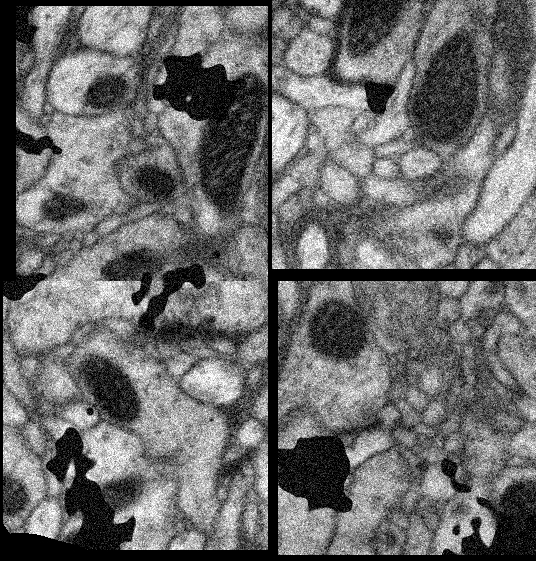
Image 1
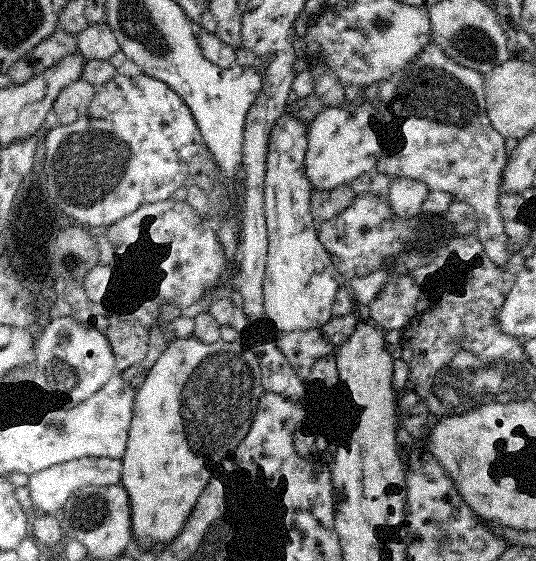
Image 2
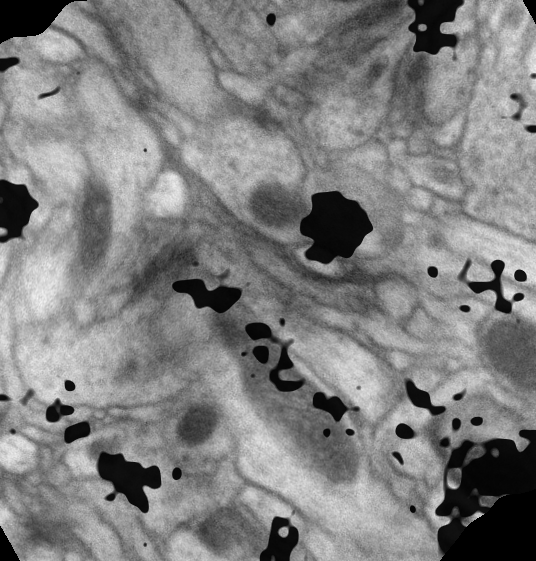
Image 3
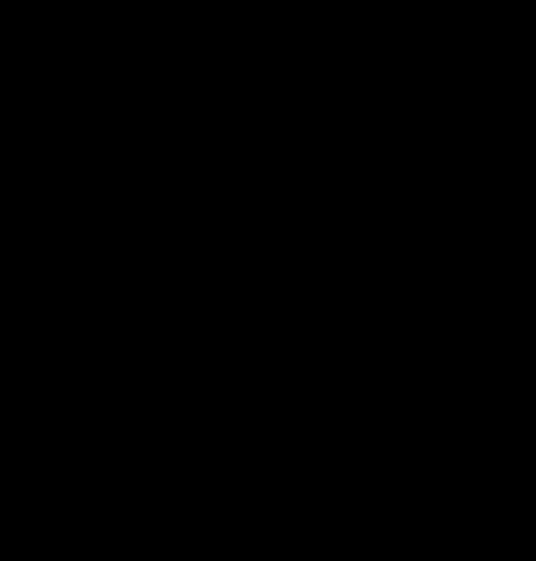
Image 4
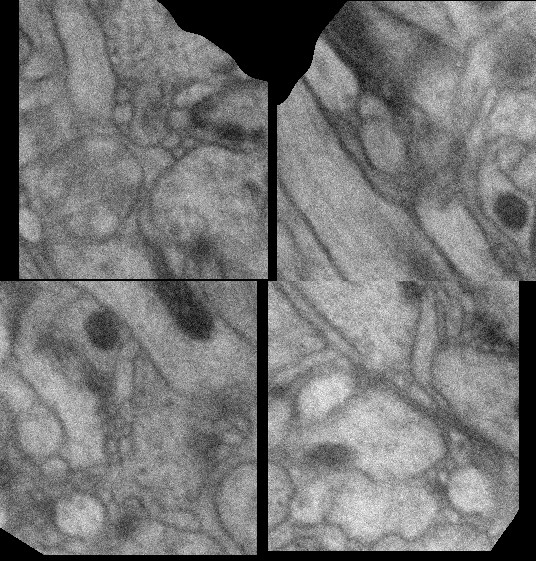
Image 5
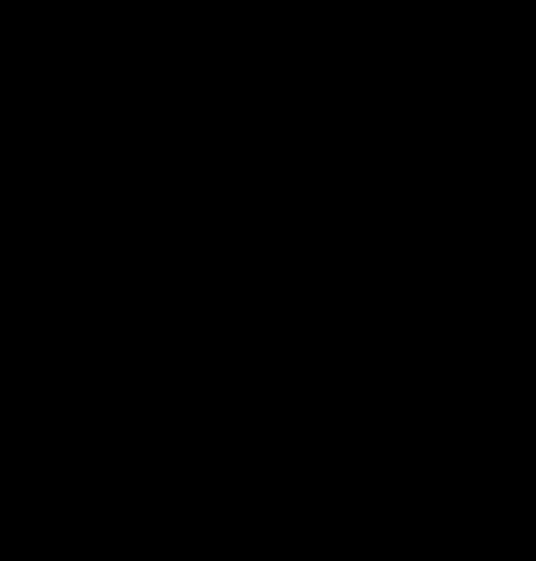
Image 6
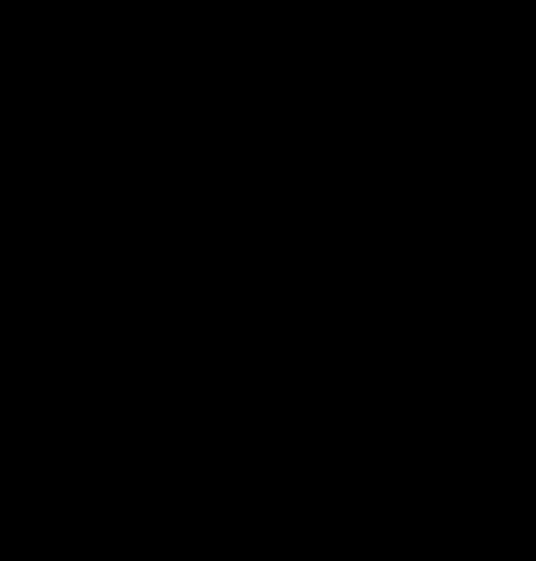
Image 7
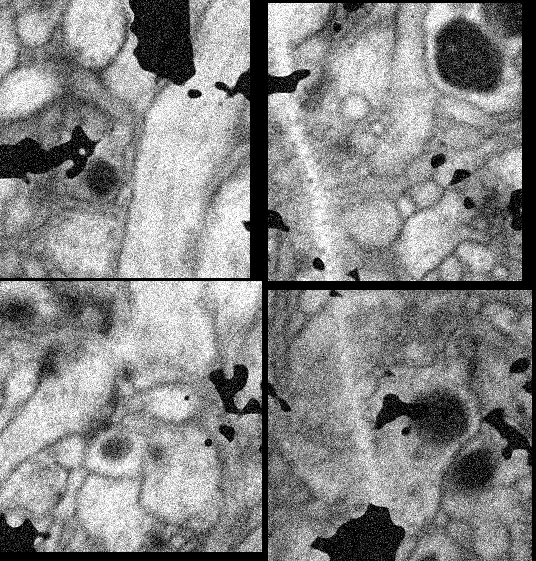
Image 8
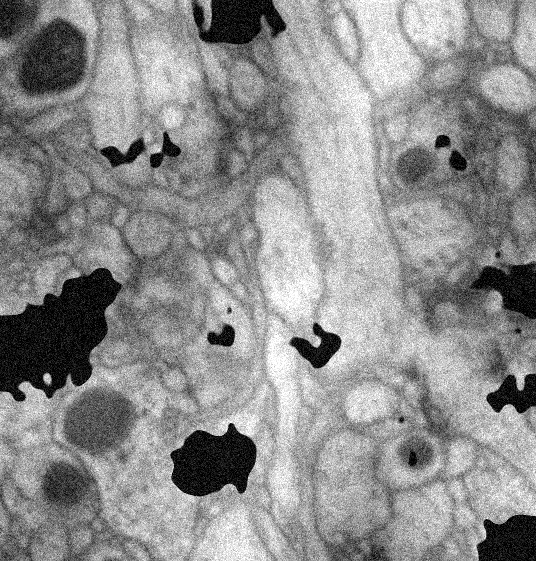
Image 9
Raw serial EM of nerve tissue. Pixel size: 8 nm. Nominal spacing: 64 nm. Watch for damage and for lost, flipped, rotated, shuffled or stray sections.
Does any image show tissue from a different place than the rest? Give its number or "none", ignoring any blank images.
2

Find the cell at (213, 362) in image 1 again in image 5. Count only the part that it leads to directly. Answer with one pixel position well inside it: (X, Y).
(330, 390)

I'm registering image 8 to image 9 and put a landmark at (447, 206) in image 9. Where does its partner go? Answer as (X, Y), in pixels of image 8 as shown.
(65, 219)

